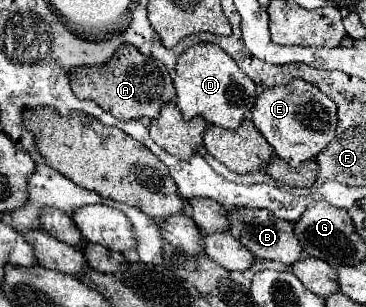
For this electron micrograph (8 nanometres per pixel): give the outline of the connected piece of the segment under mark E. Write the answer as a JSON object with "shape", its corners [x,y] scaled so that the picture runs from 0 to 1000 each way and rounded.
{"shape":[[[801,257],[779,283],[730,283],[719,290],[691,336],[686,388],[751,498],[779,518],[795,544],[822,537],[828,524],[855,518],[877,485],[888,485],[915,446],[921,414],[921,355],[915,336],[883,309],[861,277]]]}

